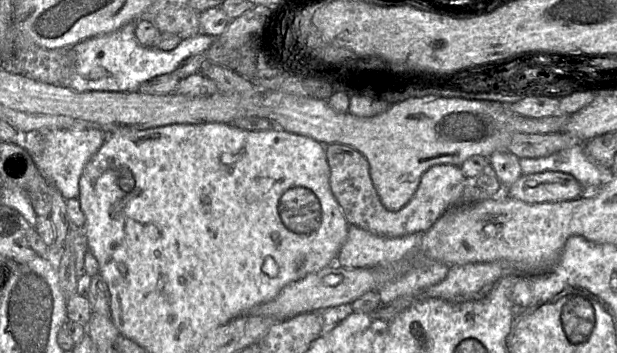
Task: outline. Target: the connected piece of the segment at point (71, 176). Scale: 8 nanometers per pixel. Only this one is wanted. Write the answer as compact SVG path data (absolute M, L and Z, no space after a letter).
M98 127L84 130L56 129L23 133L21 146L30 154L34 164L47 182L68 199L78 199L79 180L87 162L104 144L106 133Z

